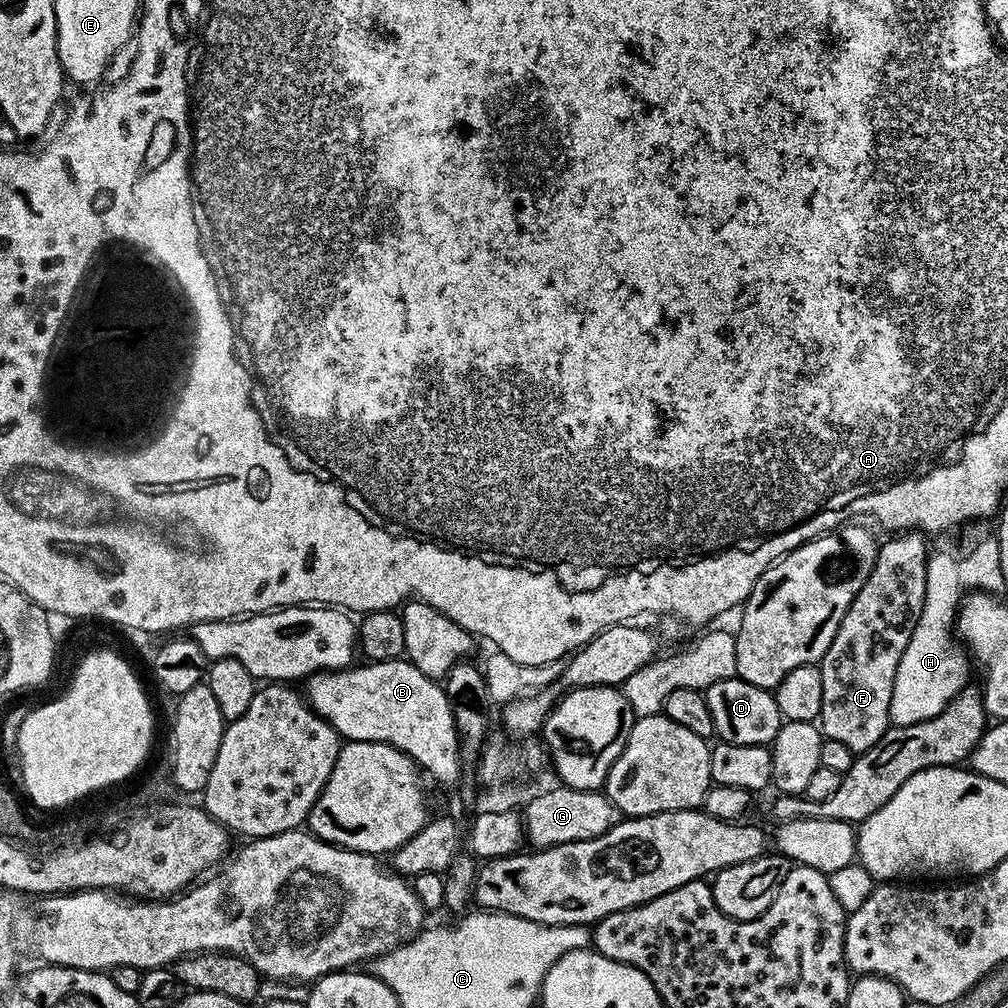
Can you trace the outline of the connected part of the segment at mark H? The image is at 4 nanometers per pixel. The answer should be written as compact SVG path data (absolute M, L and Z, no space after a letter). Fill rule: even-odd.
M969 523L963 529L961 540L950 541L928 561L922 614L918 618L918 626L914 626L914 634L910 634L910 642L906 642L902 662L898 662L898 670L894 674L890 720L897 728L926 722L942 714L944 707L969 683L969 657L954 631L961 603L977 590L996 590L992 588L1005 587L1006 584L1000 573L1000 542L990 524Z

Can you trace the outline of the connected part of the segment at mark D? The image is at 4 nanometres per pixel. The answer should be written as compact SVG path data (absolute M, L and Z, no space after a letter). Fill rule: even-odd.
M736 676L716 681L706 689L708 713L712 718L715 735L729 744L746 746L768 746L776 739L785 718L778 710L775 691L759 688Z

